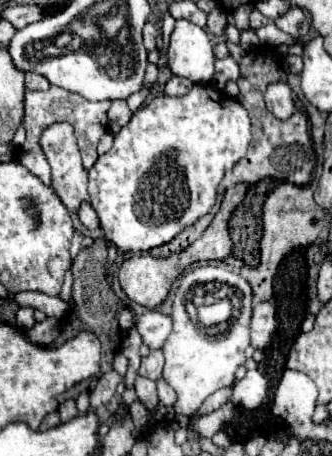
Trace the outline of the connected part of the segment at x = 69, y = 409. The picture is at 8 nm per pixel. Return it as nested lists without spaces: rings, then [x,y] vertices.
[[[67,400],[59,406],[59,416],[61,416],[61,422],[69,422],[71,418],[77,416],[77,406],[75,406],[75,400]]]

